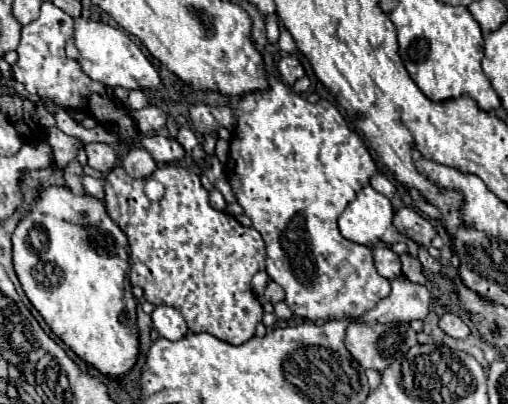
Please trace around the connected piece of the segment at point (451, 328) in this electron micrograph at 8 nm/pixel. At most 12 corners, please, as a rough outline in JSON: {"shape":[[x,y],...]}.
{"shape":[[444,313],[438,325],[454,339],[470,335],[456,313]]}

